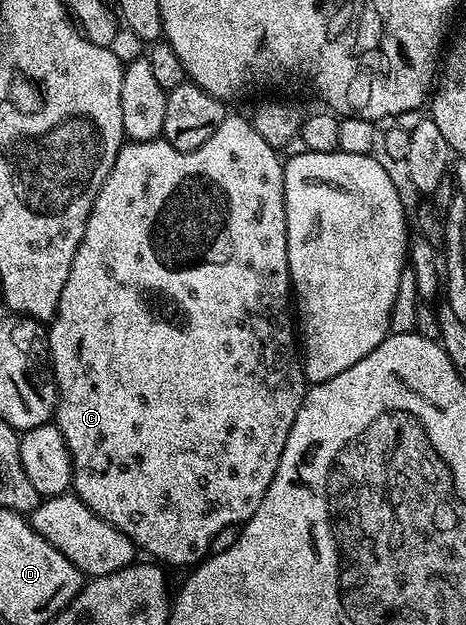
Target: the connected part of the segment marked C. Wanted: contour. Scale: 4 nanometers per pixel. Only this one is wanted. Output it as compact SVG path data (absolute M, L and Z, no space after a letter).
M228 116L221 124L221 128L217 128L217 132L213 132L213 136L209 136L209 140L205 140L205 144L201 144L201 148L197 148L193 152L181 152L177 148L173 148L173 144L162 140L153 142L128 141L117 152L117 160L105 180L101 192L97 192L97 200L93 204L91 215L85 224L85 236L81 240L81 244L77 248L77 256L73 256L73 264L69 268L69 280L65 280L65 288L61 288L61 300L57 304L57 312L49 323L47 349L49 351L49 365L53 371L57 391L53 422L54 425L58 426L61 436L67 441L67 447L71 453L73 492L94 514L101 516L101 520L105 520L109 524L113 524L113 528L125 532L125 536L129 536L129 540L136 548L142 553L143 550L147 553L144 555L150 556L156 563L166 564L168 567L187 566L186 568L191 568L204 561L211 550L213 536L217 536L217 532L221 532L221 528L239 526L248 522L253 516L253 512L257 512L257 508L261 508L261 500L265 500L265 492L277 472L281 452L285 452L285 440L289 440L293 420L297 420L297 412L303 403L305 379L301 354L297 349L297 326L293 321L293 294L289 264L287 263L283 162L275 154L278 154L276 147L265 144L265 140L261 140L257 128L253 128L246 117L235 118L235 116Z

